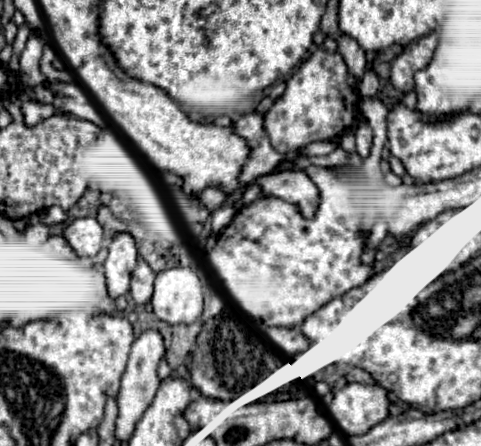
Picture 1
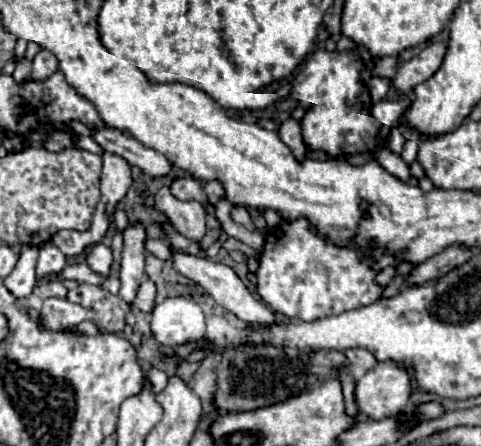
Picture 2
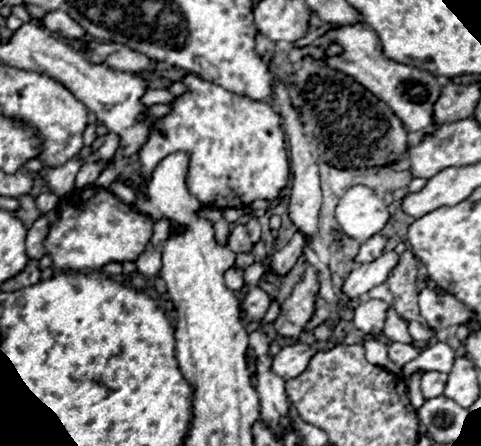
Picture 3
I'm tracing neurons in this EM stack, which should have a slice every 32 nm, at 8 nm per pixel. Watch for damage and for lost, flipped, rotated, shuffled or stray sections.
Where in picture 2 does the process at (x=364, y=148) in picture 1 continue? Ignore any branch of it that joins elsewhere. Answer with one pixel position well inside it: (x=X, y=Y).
(x=396, y=142)

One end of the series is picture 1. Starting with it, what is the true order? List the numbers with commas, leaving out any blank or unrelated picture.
1, 3, 2

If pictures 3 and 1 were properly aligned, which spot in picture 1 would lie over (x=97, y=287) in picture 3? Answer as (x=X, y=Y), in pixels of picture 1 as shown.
(x=276, y=67)

